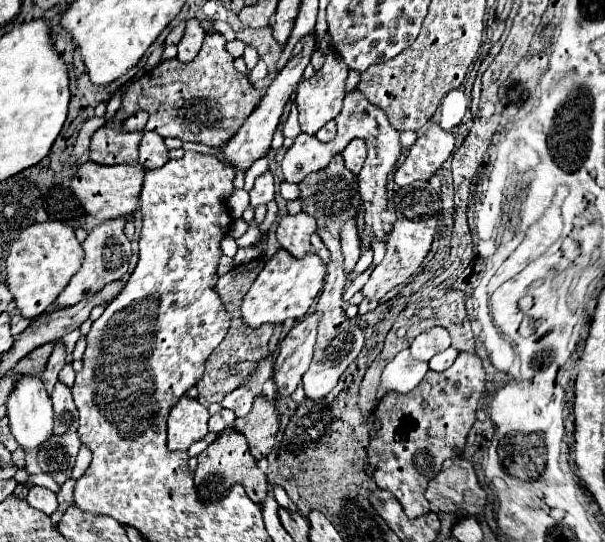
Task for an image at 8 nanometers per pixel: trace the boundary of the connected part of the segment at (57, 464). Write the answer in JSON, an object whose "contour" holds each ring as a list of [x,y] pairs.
{"contour":[[[76,433],[48,437],[48,443],[44,443],[44,447],[38,451],[40,469],[58,481],[58,485],[62,485],[72,475],[80,445],[82,443]]]}

